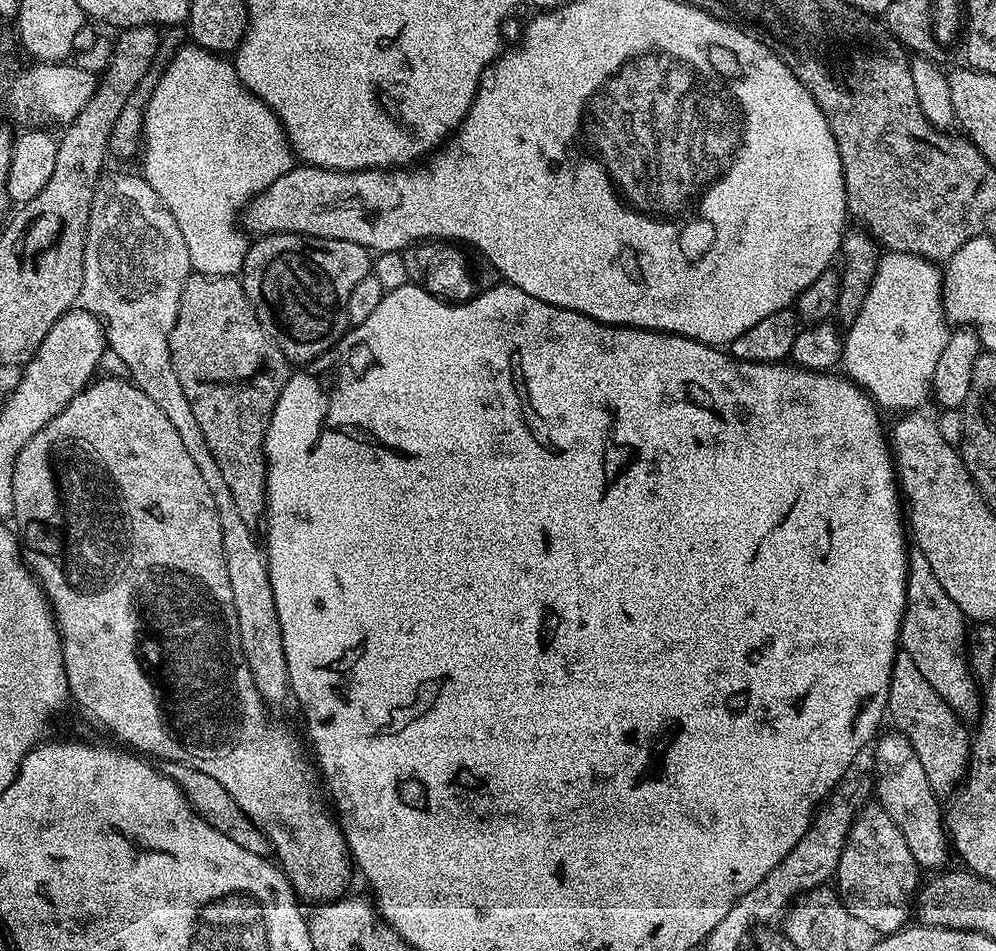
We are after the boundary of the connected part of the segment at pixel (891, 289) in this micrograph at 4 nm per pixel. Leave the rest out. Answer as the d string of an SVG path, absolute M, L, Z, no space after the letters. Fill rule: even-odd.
M885 251L854 322L847 325L842 368L881 409L918 408L929 399L934 368L949 335L941 269L909 252Z

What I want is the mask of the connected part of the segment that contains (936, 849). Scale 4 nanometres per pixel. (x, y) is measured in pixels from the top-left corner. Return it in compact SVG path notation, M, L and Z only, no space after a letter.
M895 730L886 732L875 741L876 753L872 756L872 764L876 767L875 799L884 807L886 814L890 814L890 818L894 818L894 826L898 826L898 830L902 830L902 838L906 838L906 846L910 846L910 854L914 854L916 863L920 865L921 869L943 869L947 865L944 863L947 862L948 856L950 857L950 841L946 835L946 816L942 811L941 801L926 778L926 770L922 770L922 762L918 762L918 754L914 754L914 746L910 746L910 742L901 732Z

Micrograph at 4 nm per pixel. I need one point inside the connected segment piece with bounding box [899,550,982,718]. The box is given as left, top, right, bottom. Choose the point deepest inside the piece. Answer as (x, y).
(932, 629)

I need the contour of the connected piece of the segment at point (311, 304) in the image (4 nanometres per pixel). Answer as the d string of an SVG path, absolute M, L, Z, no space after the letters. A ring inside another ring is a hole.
M279 232L273 236L253 239L248 246L242 269L244 293L258 318L262 330L282 350L290 362L307 362L330 350L348 331L350 325L346 314L346 302L350 290L370 275L373 257L369 249L358 246L358 242L342 242L317 236L300 236L297 232Z

